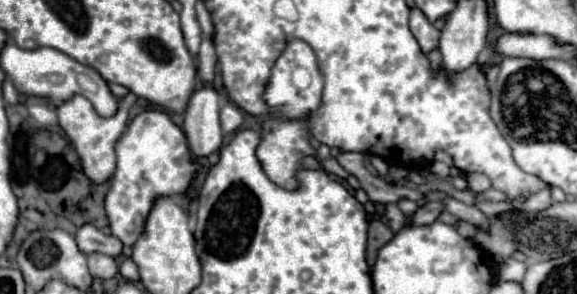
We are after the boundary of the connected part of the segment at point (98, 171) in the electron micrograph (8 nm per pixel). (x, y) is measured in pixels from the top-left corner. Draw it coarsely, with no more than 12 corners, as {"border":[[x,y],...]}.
{"border":[[128,93],[112,118],[84,96],[56,108],[58,122],[92,184],[116,168],[114,146],[138,96]]}

